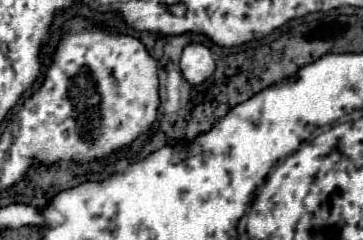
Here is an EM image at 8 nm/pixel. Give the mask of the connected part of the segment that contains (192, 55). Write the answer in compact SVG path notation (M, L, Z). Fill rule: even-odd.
M201 44L187 46L181 56L181 72L183 72L183 78L193 86L209 80L215 72L215 60L209 48Z

